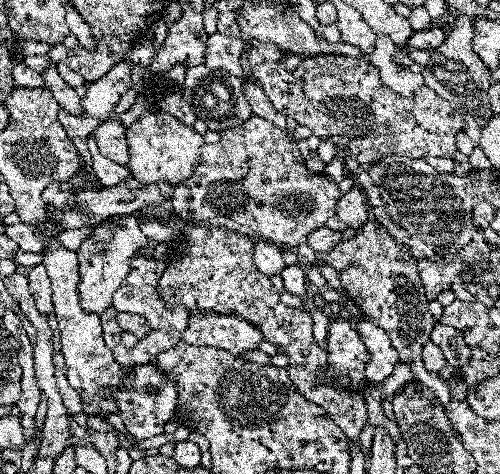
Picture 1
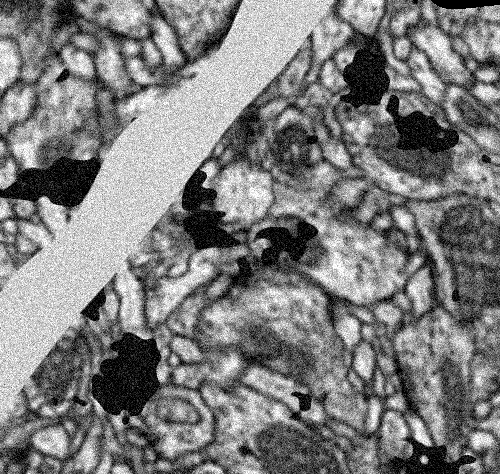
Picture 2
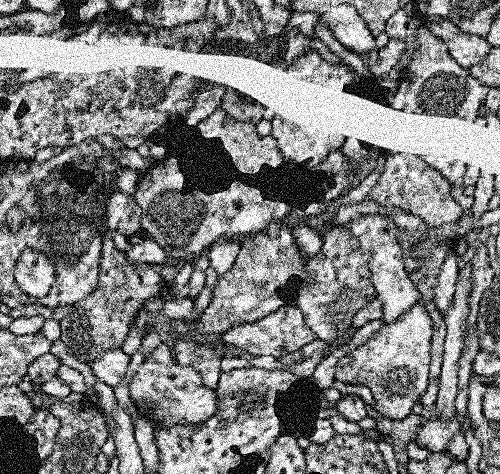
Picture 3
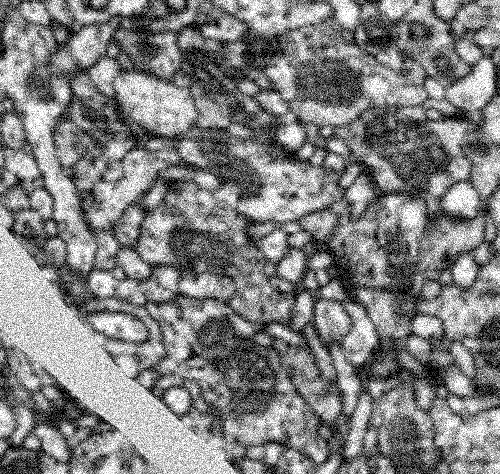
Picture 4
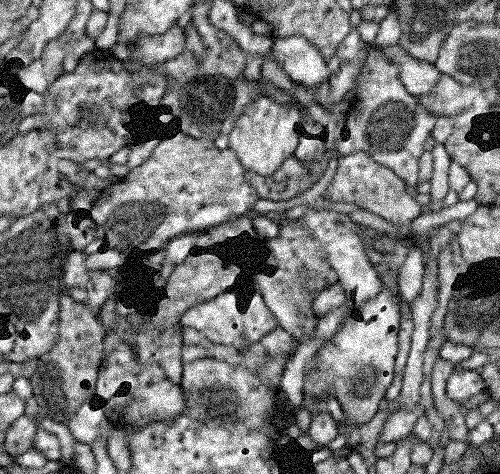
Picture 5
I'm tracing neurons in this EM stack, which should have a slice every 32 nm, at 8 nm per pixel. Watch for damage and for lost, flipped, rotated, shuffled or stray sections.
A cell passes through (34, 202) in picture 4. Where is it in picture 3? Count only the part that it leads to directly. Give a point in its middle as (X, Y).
(447, 288)

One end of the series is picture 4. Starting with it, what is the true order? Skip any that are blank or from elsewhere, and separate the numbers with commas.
4, 2, 1, 5, 3

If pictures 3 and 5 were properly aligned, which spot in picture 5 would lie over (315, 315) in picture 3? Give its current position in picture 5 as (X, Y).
(274, 291)

